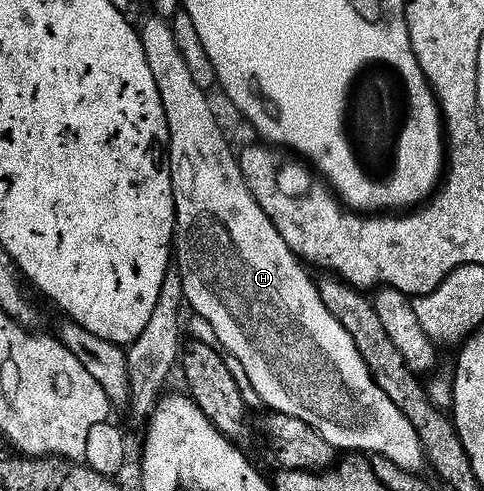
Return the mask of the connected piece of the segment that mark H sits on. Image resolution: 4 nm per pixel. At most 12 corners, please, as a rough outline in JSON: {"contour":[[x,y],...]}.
{"contour":[[177,49],[173,265],[268,411],[422,471]]}

